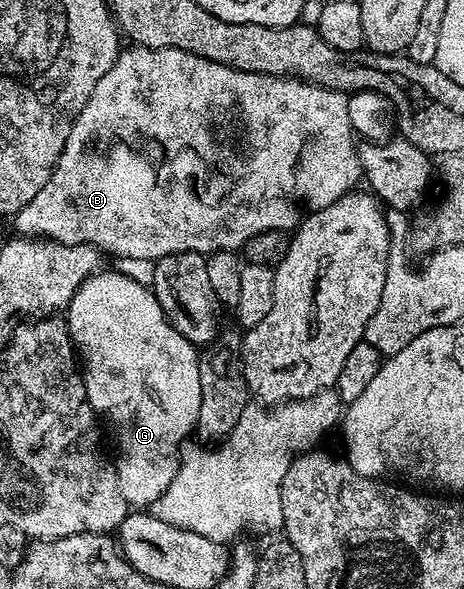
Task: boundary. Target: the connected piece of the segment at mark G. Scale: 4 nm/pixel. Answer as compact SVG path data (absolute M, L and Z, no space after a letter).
M106 270L103 272L94 272L80 285L78 292L74 292L74 296L70 300L66 311L66 321L68 331L72 337L72 344L76 347L79 361L82 363L82 377L84 379L88 402L97 415L105 414L116 425L116 438L120 441L120 455L114 458L116 475L118 476L118 488L128 502L129 507L148 508L151 507L152 502L158 496L162 496L166 492L166 488L170 488L170 480L174 480L174 476L180 467L180 459L182 457L180 445L188 437L193 437L196 423L198 422L198 404L202 404L200 356L197 347L192 345L191 340L177 326L169 322L168 315L165 314L162 304L156 299L156 295L152 293L151 289L145 283L143 286L138 279L131 278L128 274L115 274L112 270Z

